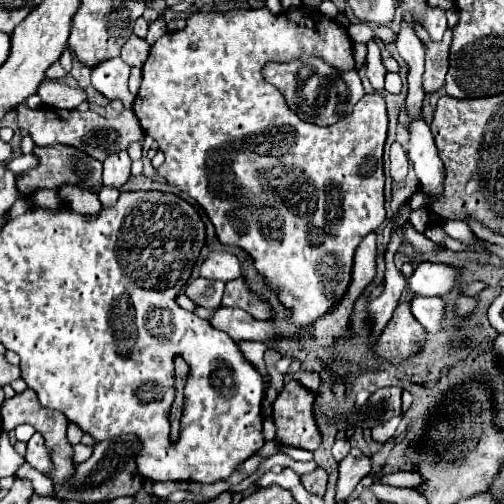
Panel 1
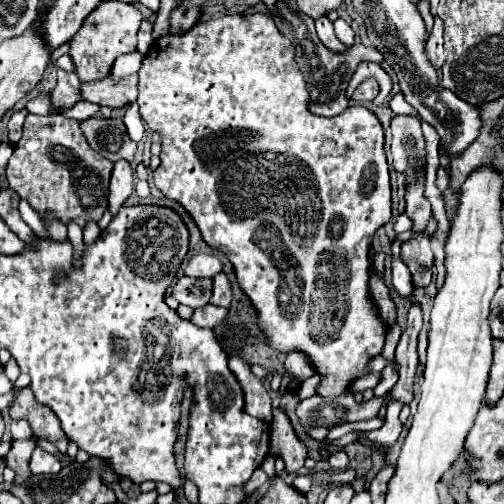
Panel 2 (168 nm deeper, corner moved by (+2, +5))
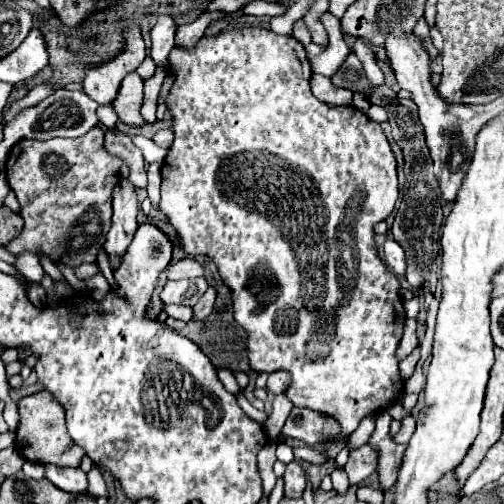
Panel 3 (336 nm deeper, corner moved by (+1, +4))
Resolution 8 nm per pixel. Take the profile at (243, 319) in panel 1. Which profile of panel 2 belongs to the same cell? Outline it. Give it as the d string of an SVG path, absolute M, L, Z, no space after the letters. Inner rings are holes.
M208 304L208 306L202 306L202 308L196 308L194 310L194 316L190 318L192 324L200 326L200 328L214 328L218 324L222 324L228 316L228 310L222 308L222 306L214 306L214 304Z

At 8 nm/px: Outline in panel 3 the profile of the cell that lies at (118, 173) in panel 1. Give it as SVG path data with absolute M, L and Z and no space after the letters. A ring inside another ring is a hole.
M123 177L113 193L113 227L105 241L105 251L109 255L109 267L115 271L121 265L121 259L133 241L133 235L139 227L137 223L137 195L135 187Z

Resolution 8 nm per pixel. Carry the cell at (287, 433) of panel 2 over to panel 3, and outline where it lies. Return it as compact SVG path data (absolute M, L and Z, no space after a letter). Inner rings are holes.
M297 461L289 463L283 479L285 479L285 497L299 499L305 491L305 471L303 471L303 467Z

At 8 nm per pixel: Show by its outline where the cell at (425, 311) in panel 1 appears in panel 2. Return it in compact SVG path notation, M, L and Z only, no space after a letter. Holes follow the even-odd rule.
M392 258L392 286L406 300L410 300L416 290L412 276L410 276L410 270L406 268L406 264L400 258Z

